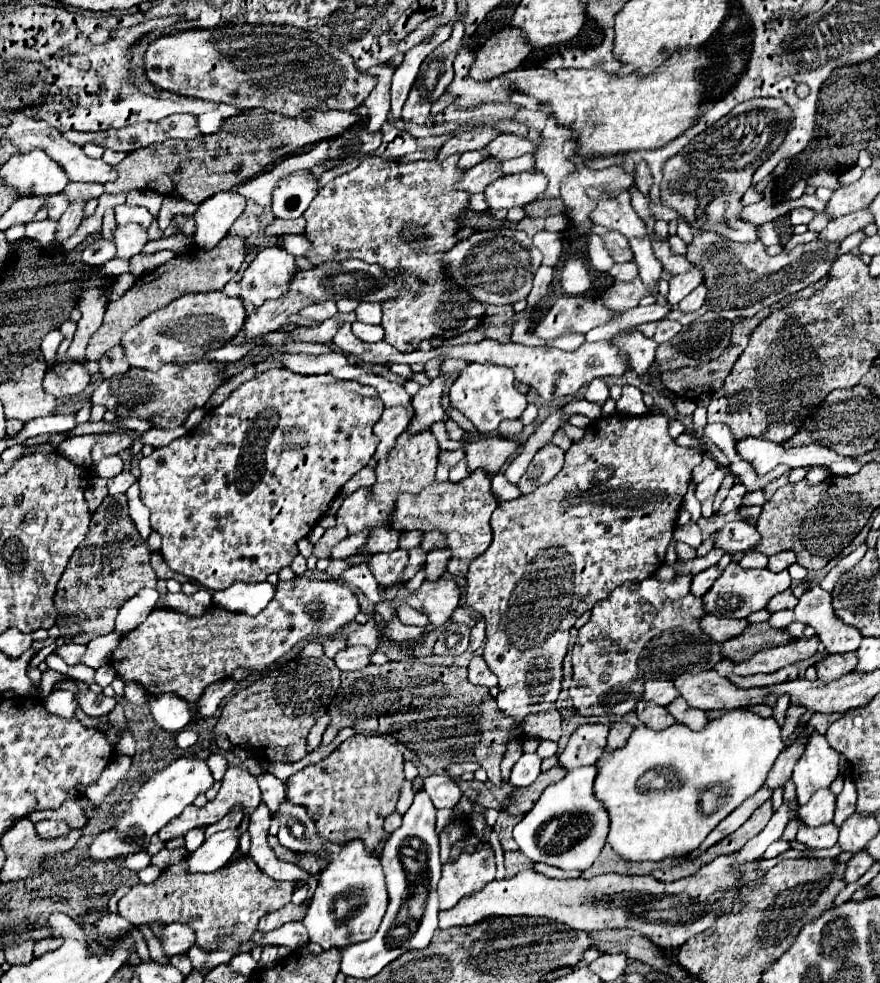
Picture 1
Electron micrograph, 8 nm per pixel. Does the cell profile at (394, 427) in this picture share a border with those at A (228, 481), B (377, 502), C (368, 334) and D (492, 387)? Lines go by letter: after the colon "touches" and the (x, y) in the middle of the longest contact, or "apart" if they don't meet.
A: touches (375, 435)
B: touches (393, 446)
C: apart
D: apart

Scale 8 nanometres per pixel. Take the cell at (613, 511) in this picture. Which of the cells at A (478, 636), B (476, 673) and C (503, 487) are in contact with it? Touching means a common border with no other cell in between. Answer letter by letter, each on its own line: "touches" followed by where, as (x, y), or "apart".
A: touches (485, 629)
B: touches (490, 669)
C: touches (509, 500)

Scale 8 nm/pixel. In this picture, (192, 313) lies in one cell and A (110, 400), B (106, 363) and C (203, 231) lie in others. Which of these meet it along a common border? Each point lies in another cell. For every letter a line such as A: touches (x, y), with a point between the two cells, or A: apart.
A: touches (166, 364)
B: touches (124, 356)
C: apart

